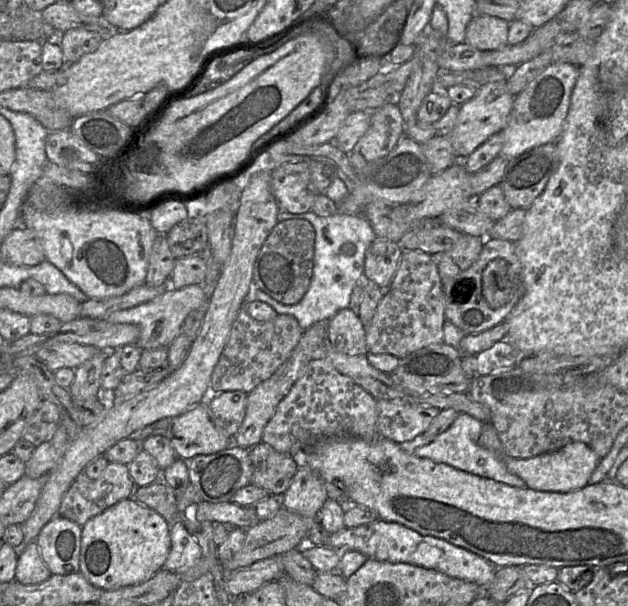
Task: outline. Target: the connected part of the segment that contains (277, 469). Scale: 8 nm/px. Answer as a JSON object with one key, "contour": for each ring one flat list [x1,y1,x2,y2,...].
{"contour":[[259,442,248,451,253,469,251,484,280,498,298,471,300,458,279,453,263,442]]}

